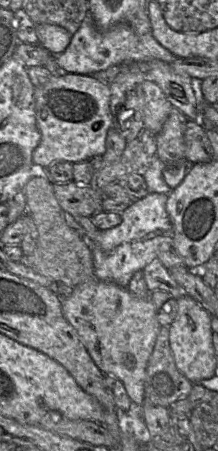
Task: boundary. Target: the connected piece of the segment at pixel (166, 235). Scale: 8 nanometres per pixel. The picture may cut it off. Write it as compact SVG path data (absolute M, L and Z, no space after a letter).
M156 154L151 156L149 166L143 170L143 172L136 172L142 173L144 176L149 193L133 201L129 207L121 212L122 221L119 225L107 230L99 230L97 239L94 244L92 244L95 278L128 288L131 278L137 271L143 270L148 263L157 258L159 252L173 248L174 230L166 211L168 193L170 193L172 189L163 178L163 170L165 167L166 164L162 162Z

